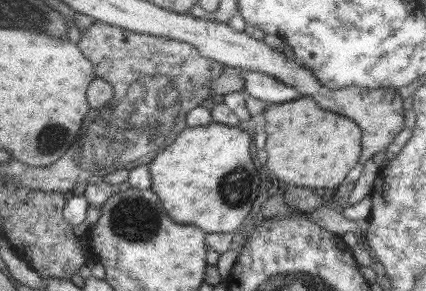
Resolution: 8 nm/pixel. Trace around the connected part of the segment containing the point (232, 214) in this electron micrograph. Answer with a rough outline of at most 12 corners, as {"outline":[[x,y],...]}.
{"outline":[[185,127],[148,164],[176,224],[234,233],[258,197],[250,137]]}

